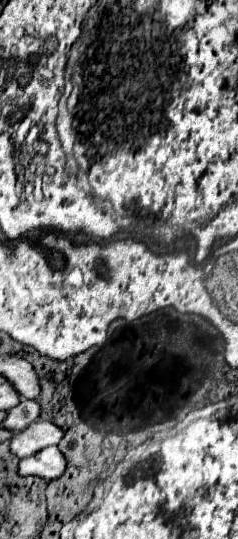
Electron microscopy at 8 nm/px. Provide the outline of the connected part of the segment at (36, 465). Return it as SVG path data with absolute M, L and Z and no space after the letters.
M49 446L49 448L43 448L41 452L37 452L29 458L21 458L17 474L19 476L39 476L43 480L53 480L53 478L61 476L61 472L65 472L65 466L67 466L65 456L59 452L59 448Z

